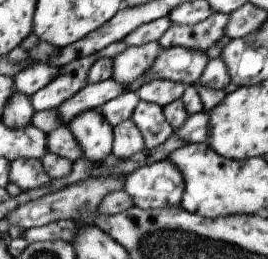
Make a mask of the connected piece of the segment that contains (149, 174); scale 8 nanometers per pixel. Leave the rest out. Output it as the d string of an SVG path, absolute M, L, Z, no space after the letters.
M160 160L150 165L136 168L124 177L123 190L130 196L134 206L155 210L178 206L183 194L183 179L170 160Z

